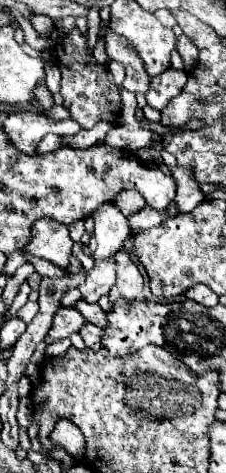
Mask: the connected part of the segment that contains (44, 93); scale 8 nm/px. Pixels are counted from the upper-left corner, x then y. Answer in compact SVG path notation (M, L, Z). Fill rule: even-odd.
M38 83L34 93L35 93L35 96L39 102L39 104L43 108L48 109L54 105L54 102L53 102L50 91L44 85L45 85L45 83Z

